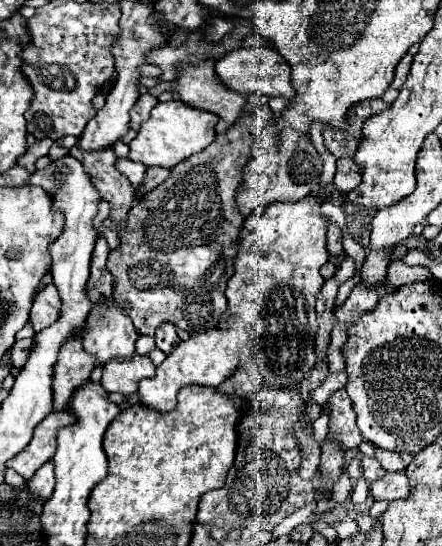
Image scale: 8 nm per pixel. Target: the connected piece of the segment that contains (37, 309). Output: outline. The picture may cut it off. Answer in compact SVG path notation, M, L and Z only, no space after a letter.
M53 283L45 285L41 291L37 291L33 299L29 323L33 325L35 331L41 331L59 319L59 309L61 309L61 299L57 295L55 285Z

